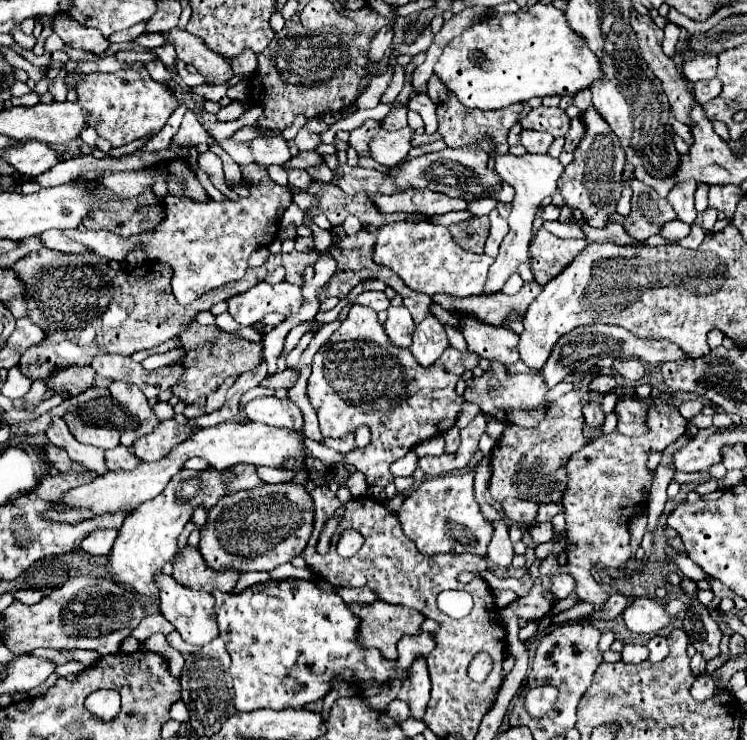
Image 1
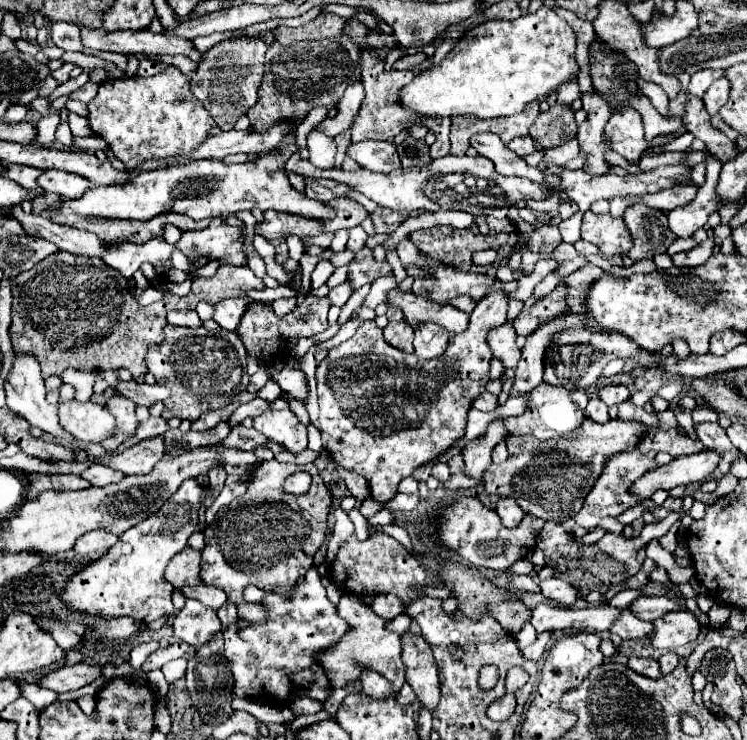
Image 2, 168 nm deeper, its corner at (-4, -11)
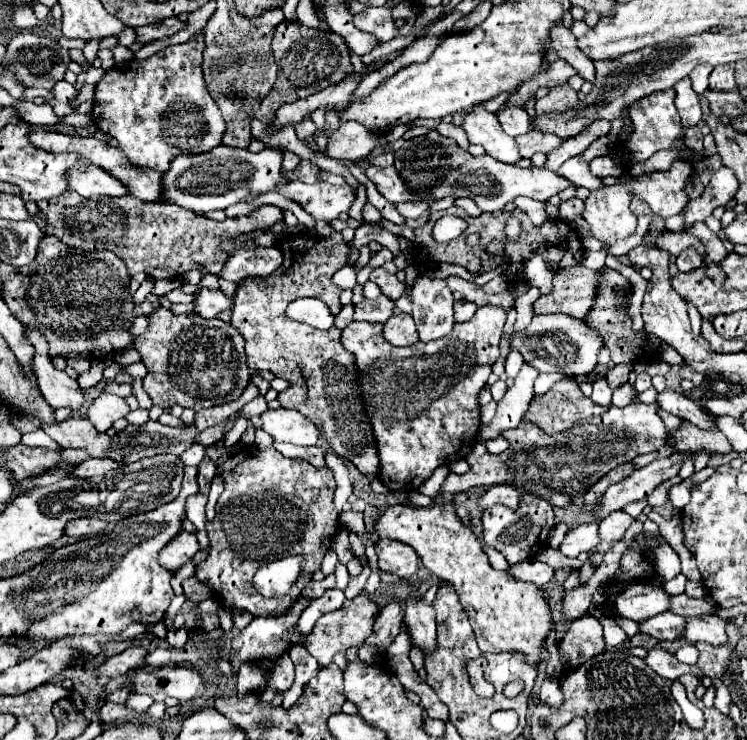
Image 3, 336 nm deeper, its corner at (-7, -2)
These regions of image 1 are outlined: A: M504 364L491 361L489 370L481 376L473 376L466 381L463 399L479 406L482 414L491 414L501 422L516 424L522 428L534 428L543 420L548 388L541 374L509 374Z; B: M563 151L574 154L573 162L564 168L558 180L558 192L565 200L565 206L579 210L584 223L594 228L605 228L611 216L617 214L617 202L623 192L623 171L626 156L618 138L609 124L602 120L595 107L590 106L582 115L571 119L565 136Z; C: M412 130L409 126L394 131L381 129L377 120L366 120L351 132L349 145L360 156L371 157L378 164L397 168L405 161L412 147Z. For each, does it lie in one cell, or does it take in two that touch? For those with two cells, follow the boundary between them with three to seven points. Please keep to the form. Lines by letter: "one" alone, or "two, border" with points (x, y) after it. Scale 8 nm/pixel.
A: one
B: two, border (582, 115), (581, 117), (585, 124), (584, 135), (573, 152)
C: two, border (382, 129), (368, 144), (370, 156)

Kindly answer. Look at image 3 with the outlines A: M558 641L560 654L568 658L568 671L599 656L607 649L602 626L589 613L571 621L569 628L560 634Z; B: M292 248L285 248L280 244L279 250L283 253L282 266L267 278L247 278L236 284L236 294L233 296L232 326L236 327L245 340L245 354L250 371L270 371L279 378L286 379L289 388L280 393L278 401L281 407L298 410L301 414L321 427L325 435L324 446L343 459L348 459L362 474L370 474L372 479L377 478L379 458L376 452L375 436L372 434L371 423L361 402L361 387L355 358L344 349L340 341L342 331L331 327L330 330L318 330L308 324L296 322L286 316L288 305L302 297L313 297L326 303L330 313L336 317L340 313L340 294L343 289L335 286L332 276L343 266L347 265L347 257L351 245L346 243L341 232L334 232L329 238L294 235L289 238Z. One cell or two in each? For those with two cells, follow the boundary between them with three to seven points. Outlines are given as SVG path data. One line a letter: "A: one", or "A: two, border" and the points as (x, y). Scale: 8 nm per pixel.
A: one
B: one

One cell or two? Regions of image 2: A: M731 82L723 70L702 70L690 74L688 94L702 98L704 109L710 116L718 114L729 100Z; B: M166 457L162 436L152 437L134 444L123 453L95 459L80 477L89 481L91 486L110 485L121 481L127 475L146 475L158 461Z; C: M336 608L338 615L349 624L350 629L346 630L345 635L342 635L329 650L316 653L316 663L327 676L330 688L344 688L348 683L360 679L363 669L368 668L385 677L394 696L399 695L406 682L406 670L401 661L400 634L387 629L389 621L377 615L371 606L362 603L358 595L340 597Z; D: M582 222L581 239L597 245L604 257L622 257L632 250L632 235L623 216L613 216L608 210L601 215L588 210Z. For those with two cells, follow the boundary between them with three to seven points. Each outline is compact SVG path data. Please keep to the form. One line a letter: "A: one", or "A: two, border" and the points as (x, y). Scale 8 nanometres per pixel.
A: two, border (723, 76), (721, 75), (717, 78), (706, 89), (702, 98)
B: two, border (93, 464), (99, 463), (109, 466), (122, 471), (126, 475)
C: one
D: one

